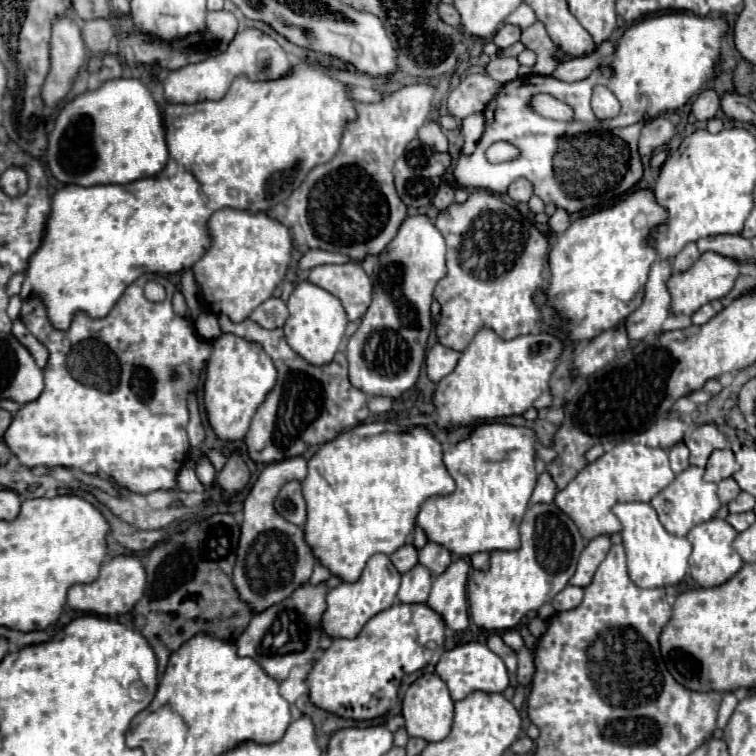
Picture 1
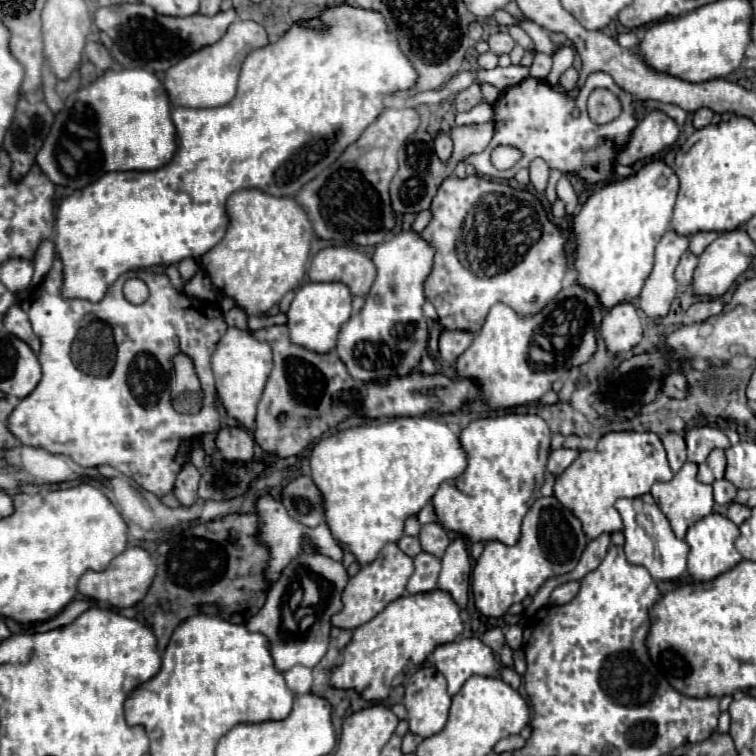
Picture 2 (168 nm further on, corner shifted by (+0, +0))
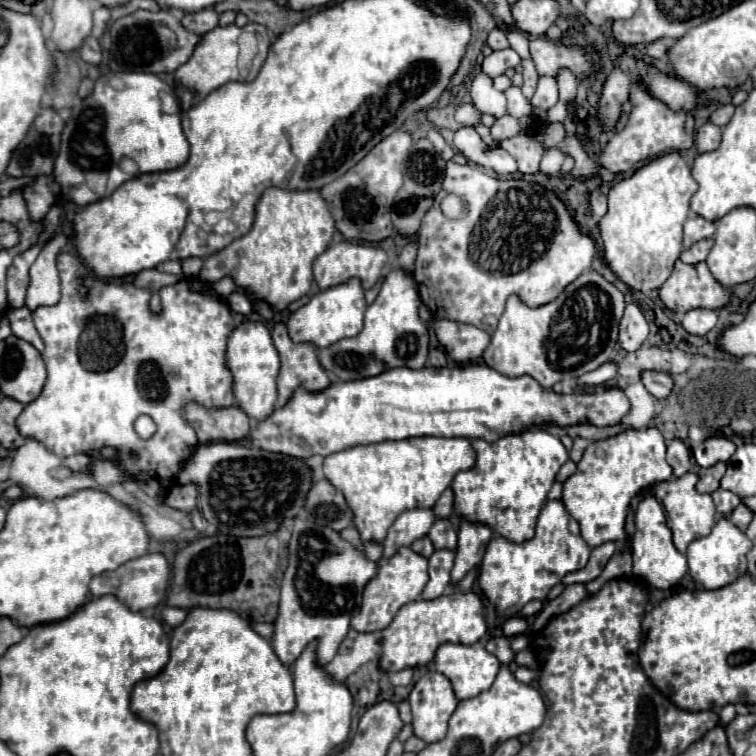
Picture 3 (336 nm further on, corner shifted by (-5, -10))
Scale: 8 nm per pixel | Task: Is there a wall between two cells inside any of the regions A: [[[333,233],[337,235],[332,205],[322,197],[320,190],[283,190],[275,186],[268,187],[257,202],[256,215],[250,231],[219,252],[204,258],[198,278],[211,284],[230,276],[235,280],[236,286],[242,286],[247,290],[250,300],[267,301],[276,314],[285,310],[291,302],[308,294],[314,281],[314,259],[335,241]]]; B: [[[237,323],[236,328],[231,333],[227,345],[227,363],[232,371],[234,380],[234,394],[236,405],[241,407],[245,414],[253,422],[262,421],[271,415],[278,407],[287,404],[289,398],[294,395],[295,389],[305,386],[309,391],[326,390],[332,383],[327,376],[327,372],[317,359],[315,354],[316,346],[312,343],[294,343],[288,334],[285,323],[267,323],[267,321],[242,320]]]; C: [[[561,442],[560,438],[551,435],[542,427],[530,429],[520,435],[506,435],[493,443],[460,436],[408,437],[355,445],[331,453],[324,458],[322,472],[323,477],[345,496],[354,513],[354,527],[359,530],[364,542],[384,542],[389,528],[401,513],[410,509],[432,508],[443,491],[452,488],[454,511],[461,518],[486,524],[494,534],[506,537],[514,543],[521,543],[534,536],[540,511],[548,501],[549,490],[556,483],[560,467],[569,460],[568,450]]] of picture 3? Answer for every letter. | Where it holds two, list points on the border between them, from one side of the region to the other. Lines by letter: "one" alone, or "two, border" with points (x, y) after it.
A: one
B: two, border (270, 325), (271, 338), (279, 357), (279, 369), (275, 381), (277, 387), (276, 407)
C: two, border (471, 440), (470, 445), (475, 454), (474, 465), (461, 470), (453, 478), (450, 487)

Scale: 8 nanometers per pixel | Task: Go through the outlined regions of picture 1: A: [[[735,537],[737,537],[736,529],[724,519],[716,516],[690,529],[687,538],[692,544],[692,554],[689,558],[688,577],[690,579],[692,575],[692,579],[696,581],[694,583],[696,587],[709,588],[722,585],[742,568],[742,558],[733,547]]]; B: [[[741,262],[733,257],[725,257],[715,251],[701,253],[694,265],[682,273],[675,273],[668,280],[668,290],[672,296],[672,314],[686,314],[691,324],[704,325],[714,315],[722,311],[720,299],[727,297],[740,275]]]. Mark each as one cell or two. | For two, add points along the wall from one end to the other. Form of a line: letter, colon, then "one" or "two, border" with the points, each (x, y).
A: one
B: two, border (719, 300), (714, 299), (702, 304), (689, 316)

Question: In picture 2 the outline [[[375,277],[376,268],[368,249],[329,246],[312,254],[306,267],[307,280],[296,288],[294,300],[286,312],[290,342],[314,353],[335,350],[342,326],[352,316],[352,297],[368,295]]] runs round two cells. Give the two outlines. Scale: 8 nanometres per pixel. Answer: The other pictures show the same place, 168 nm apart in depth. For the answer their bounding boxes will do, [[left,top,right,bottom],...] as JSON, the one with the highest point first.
[[306,246,376,296],[286,281,352,354]]

